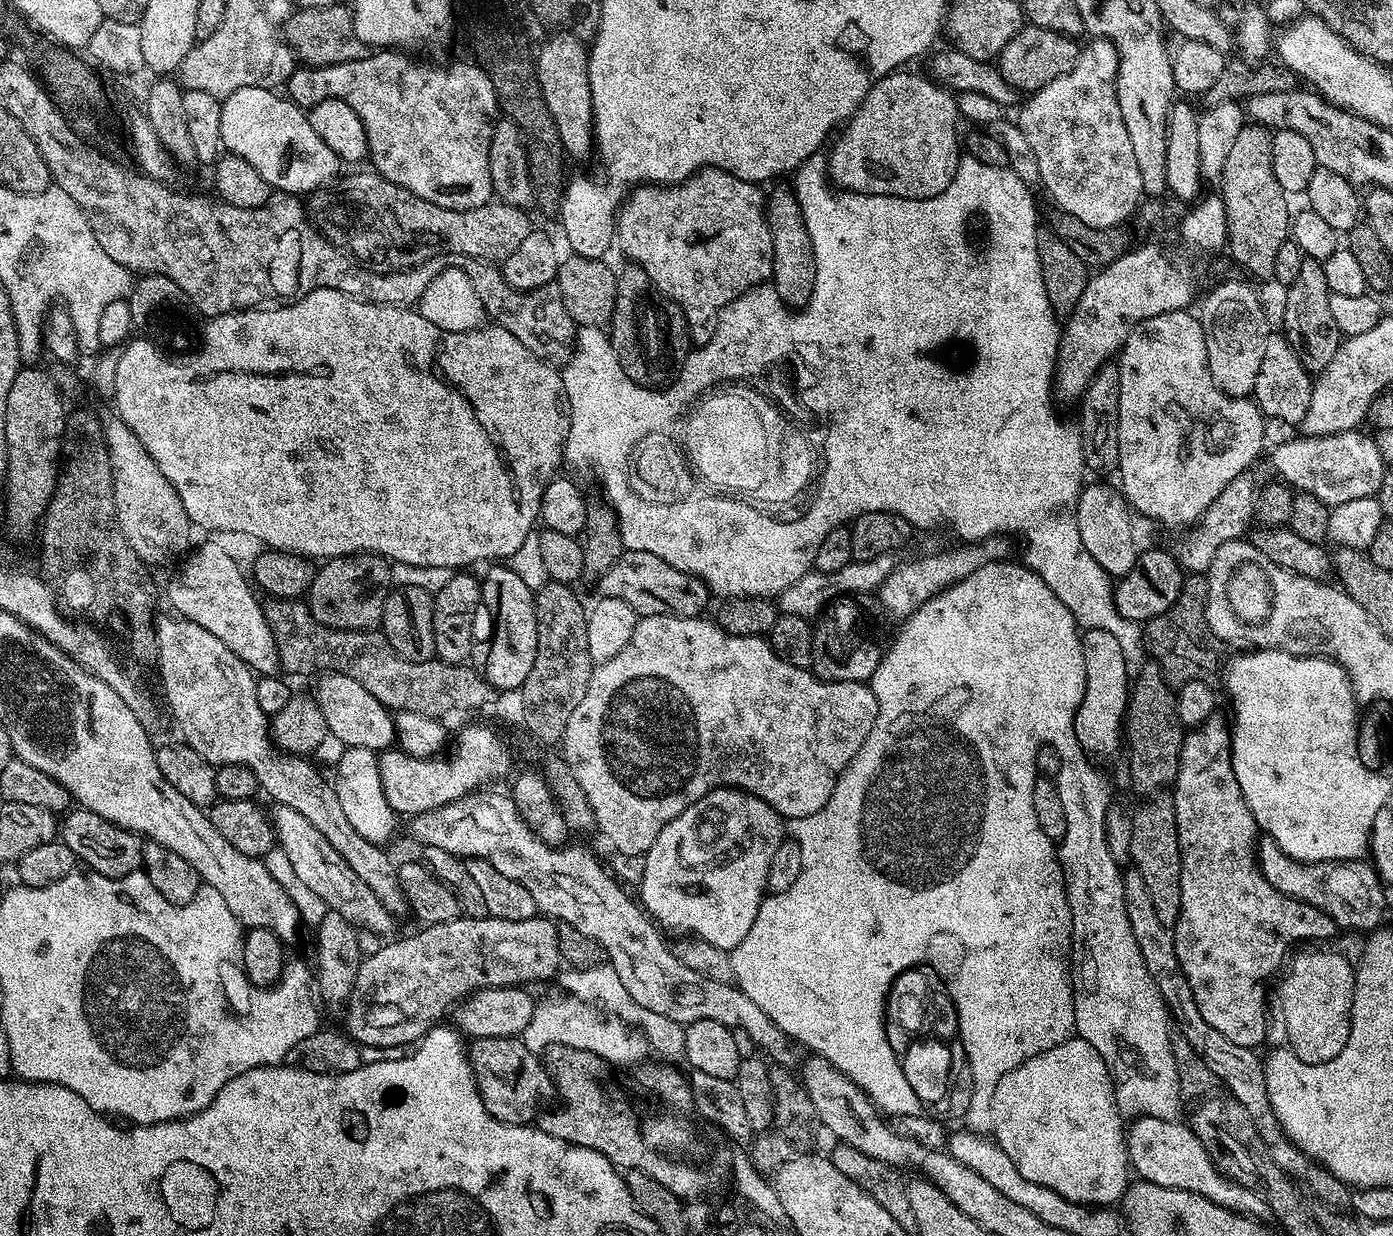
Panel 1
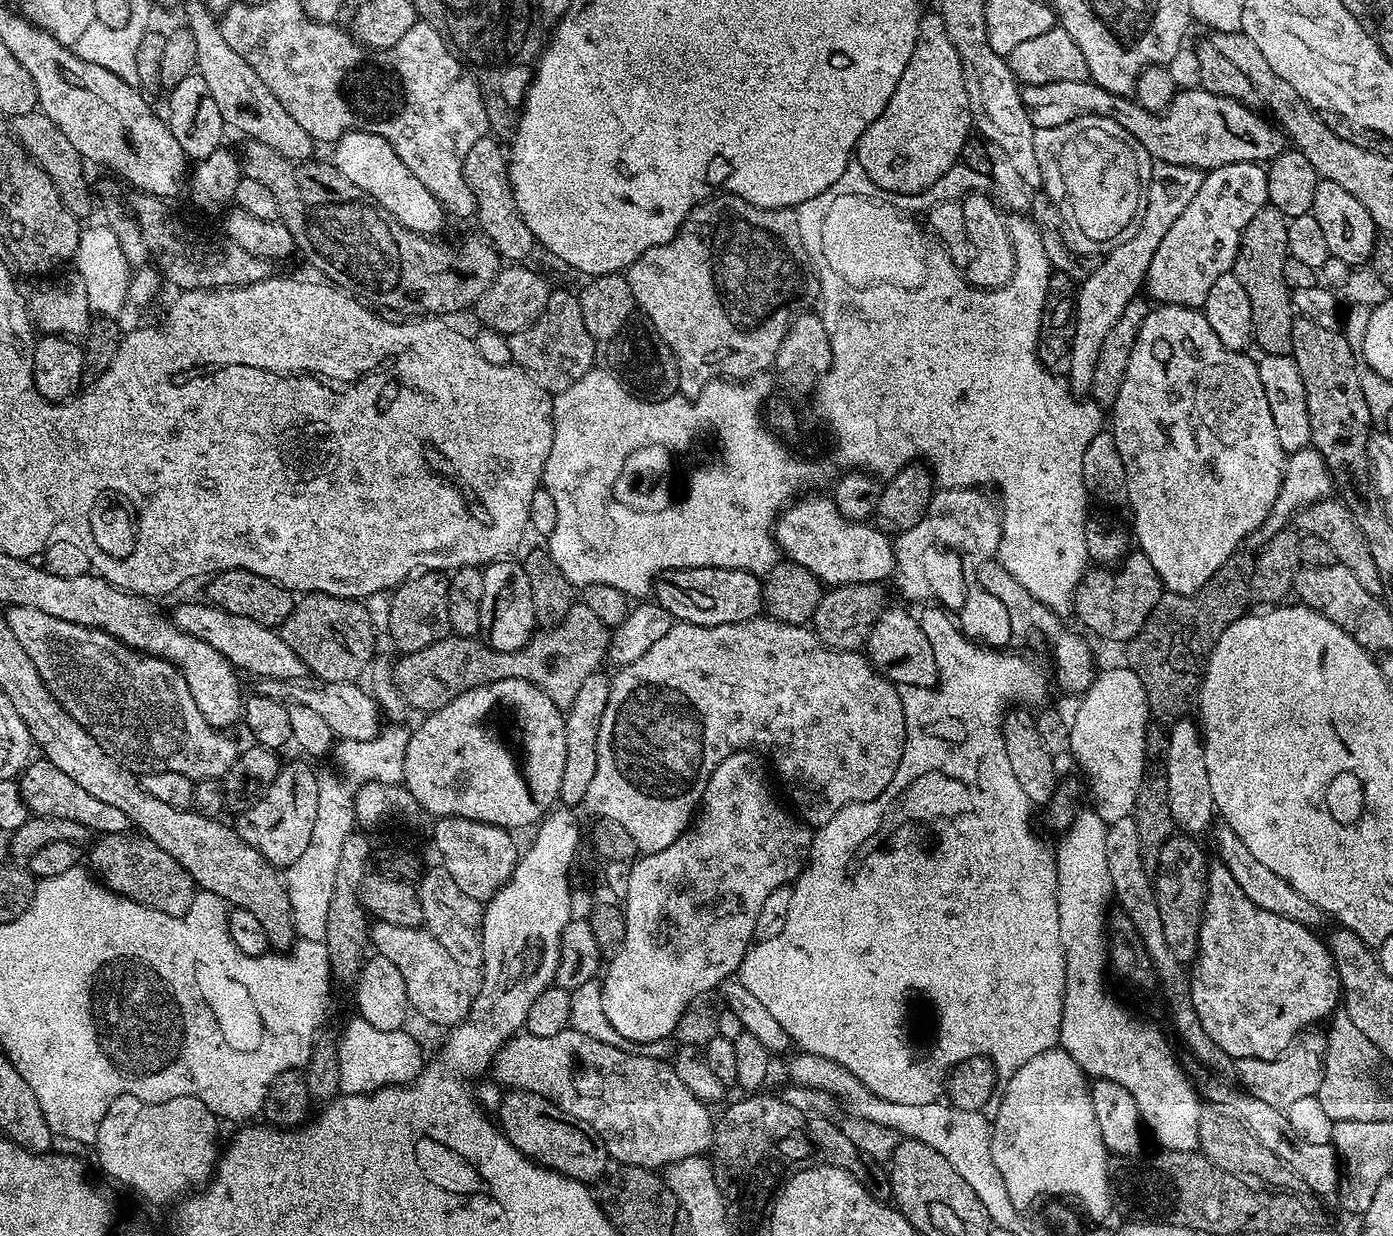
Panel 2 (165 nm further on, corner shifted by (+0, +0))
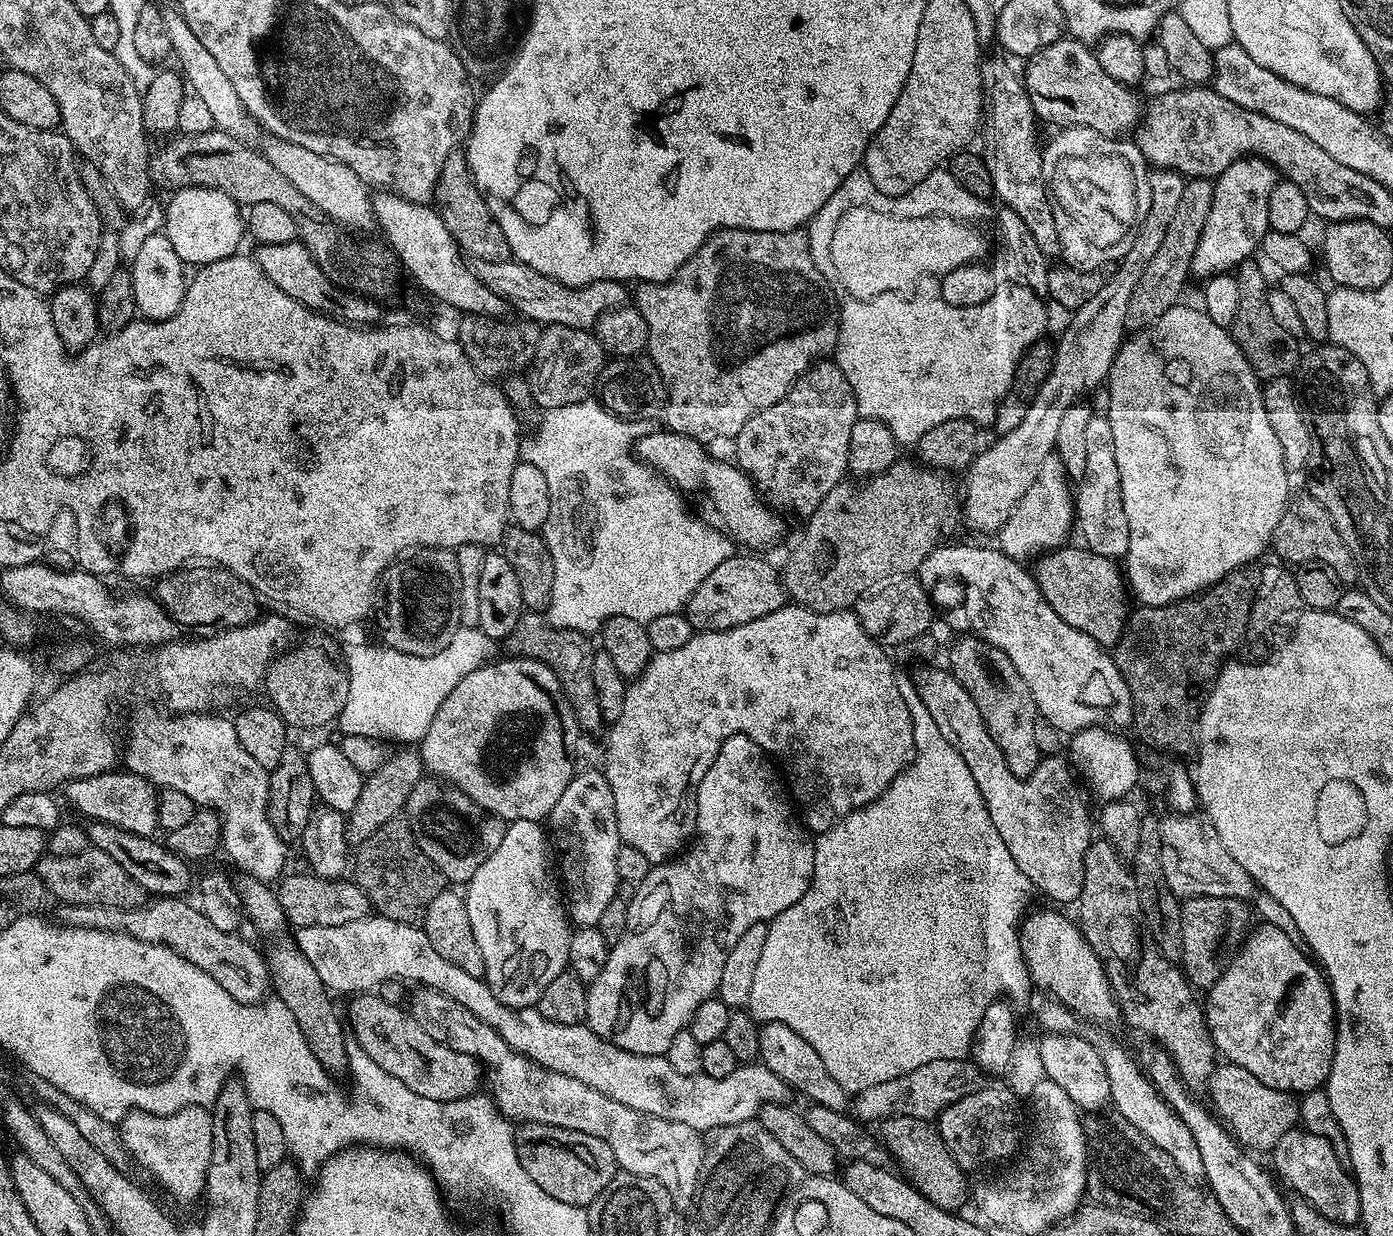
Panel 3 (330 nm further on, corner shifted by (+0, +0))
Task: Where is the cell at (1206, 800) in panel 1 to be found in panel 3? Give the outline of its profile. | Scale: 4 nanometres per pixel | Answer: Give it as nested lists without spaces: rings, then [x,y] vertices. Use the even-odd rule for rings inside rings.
[[[1263,922],[1257,923],[1257,925],[1257,928],[1255,925],[1243,937],[1238,951],[1225,963],[1224,973],[1220,975],[1218,982],[1214,982],[1214,986],[1207,989],[1206,996],[1208,996],[1208,1001],[1203,1001],[1202,1004],[1204,1021],[1208,1023],[1208,1034],[1212,1037],[1212,1044],[1215,1046],[1217,1053],[1227,1063],[1242,1066],[1243,1069],[1254,1074],[1259,1082],[1272,1087],[1276,1091],[1287,1092],[1289,1094],[1297,1094],[1296,1092],[1300,1092],[1299,1094],[1309,1094],[1323,1089],[1327,1085],[1328,1075],[1332,1069],[1334,1046],[1336,1045],[1336,1007],[1332,1002],[1332,991],[1328,987],[1328,981],[1325,980],[1323,972],[1310,959],[1309,953],[1292,936],[1282,934],[1282,930],[1278,930],[1278,926],[1270,926]]]

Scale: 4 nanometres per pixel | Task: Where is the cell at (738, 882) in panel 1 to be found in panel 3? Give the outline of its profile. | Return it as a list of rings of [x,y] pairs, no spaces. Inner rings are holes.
[[[731,736],[726,738],[726,742],[722,742],[722,750],[718,750],[718,758],[712,763],[710,770],[706,770],[706,778],[702,778],[702,782],[698,786],[696,830],[690,847],[681,851],[675,858],[652,866],[644,880],[635,885],[636,893],[628,902],[626,931],[611,945],[606,966],[602,966],[602,974],[598,974],[598,978],[587,985],[588,1015],[586,1024],[592,1028],[594,1034],[608,1040],[614,1046],[620,1047],[622,1050],[632,1051],[634,1054],[665,1055],[670,1042],[674,1042],[674,1034],[683,1032],[689,1027],[691,1016],[698,1009],[698,1006],[717,995],[723,964],[726,962],[730,950],[734,949],[734,944],[738,942],[738,938],[741,938],[742,934],[745,934],[746,930],[749,930],[754,923],[771,922],[778,914],[782,914],[782,910],[790,910],[790,906],[794,906],[794,902],[798,902],[798,898],[802,898],[802,894],[806,894],[806,890],[814,878],[814,850],[816,845],[813,837],[802,827],[801,821],[799,819],[792,820],[793,805],[787,799],[784,801],[780,797],[782,780],[779,775],[776,777],[772,773],[771,763],[773,764],[773,761],[768,753],[759,748],[749,736]]]

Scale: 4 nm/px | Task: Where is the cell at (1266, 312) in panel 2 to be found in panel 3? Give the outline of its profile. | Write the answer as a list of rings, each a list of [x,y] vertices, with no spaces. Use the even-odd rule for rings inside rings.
[[[1249,258],[1235,269],[1234,275],[1238,282],[1238,314],[1234,318],[1230,329],[1232,337],[1236,339],[1236,344],[1242,350],[1246,362],[1256,371],[1256,375],[1261,381],[1267,382],[1279,376],[1291,377],[1300,367],[1302,351],[1295,335],[1286,330],[1270,314],[1270,302],[1268,294],[1270,283],[1264,277],[1264,272],[1255,264],[1255,259]]]

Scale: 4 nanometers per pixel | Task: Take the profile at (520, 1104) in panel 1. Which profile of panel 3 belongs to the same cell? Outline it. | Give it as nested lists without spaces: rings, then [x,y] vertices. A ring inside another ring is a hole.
[[[520,1124],[516,1128],[516,1149],[526,1174],[546,1190],[546,1194],[558,1198],[558,1202],[570,1202],[570,1206],[587,1208],[610,1186],[618,1165],[610,1146],[602,1138],[582,1134],[578,1130],[566,1130],[562,1126],[546,1124]]]

